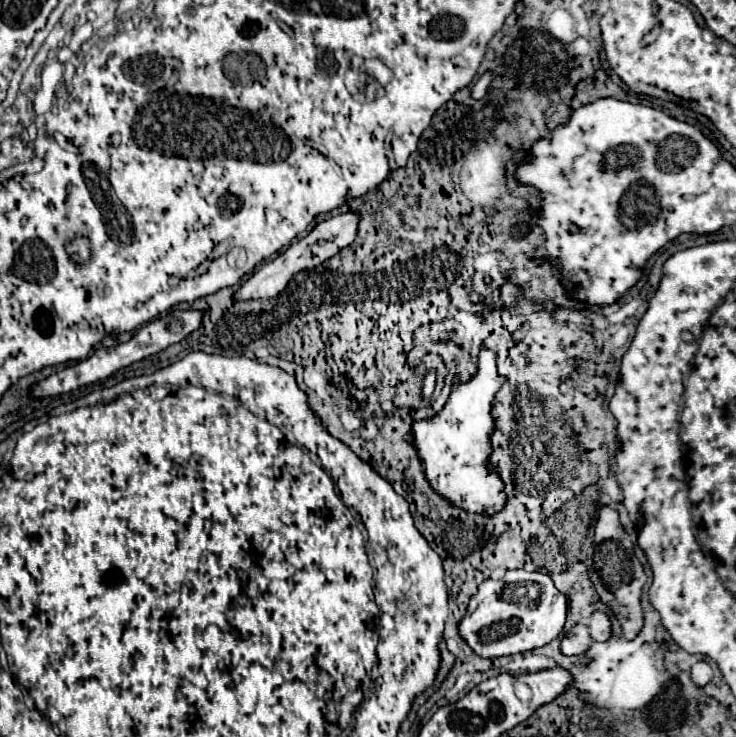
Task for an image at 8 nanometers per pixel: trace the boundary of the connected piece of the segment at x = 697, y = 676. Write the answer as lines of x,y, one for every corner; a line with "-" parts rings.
697,662
693,668
691,668
691,680
697,684
697,686
705,686
709,680
711,680
713,672
711,672
711,666
707,662

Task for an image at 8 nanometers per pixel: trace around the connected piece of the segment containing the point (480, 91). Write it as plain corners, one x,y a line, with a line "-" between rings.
487,70
485,74
481,74
481,76
479,76
479,80
475,82
475,88
471,90
471,96
473,96
473,98
477,98
477,100
479,100
479,98
483,98
483,96
487,94
487,88
491,86
493,78
495,78
495,74
493,74
491,70

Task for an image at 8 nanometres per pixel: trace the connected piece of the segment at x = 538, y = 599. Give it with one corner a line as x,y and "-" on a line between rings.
509,570
501,580
485,580
471,598
467,616
459,624
461,636
481,658
511,656
549,644
565,626
567,600
543,572

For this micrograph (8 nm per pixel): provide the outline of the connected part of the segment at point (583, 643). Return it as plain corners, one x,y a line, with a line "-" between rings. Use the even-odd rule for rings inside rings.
577,624
565,634
565,638
561,642
561,652
569,654
569,656
581,654
581,652
587,652
591,648
591,644
593,644
593,638
589,634
587,624

